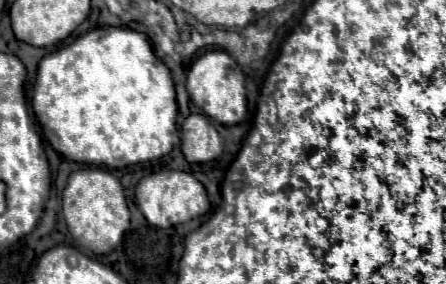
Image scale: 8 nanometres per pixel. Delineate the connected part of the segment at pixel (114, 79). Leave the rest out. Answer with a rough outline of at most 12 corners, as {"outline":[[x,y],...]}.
{"outline":[[145,33],[45,55],[33,111],[63,157],[167,155],[175,85]]}

